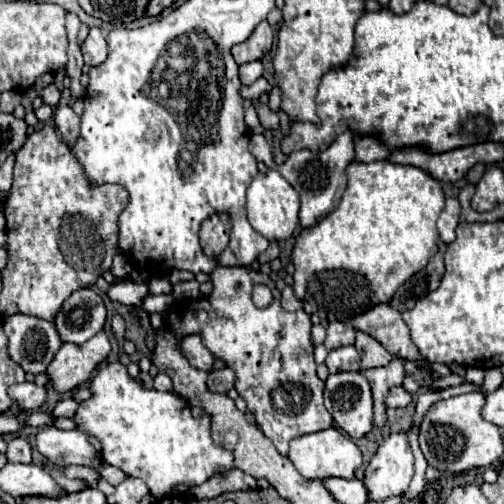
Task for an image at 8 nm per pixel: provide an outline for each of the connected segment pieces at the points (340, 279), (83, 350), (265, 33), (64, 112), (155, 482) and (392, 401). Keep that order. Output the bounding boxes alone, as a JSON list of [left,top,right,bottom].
[[292,160,444,322],[48,330,110,392],[232,20,274,64],[54,102,80,148],[72,362,234,500],[384,386,412,408]]

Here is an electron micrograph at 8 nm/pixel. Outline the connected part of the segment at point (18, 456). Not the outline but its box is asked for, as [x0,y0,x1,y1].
[8,438,32,462]

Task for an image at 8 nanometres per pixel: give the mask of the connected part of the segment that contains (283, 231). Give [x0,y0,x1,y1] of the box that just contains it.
[248,170,300,240]

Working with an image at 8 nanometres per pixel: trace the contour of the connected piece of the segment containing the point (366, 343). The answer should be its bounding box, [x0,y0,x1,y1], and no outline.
[356,332,392,370]

